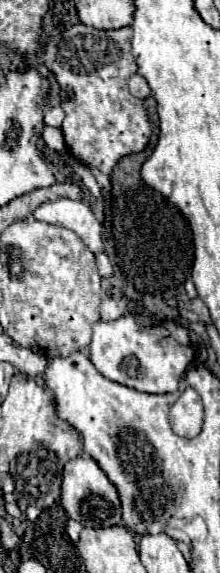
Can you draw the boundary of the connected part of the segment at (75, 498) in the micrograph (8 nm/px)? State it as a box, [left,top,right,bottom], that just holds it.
[61,453,121,527]

